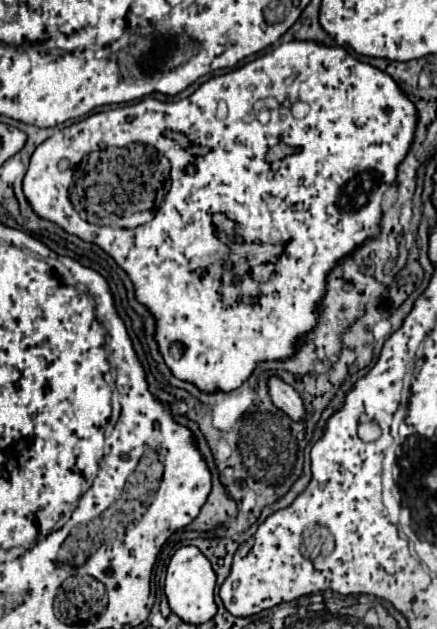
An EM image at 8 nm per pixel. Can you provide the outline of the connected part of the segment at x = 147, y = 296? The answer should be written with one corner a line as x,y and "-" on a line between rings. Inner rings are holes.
292,40
237,70
213,77
196,88
188,98
176,102
143,98
130,105
96,112
80,122
56,130
34,150
22,180
22,190
36,216
54,222
64,232
74,234
84,242
100,246
128,274
134,284
136,300
156,320
154,340
166,366
178,380
194,384
204,394
232,392
250,378
260,362
290,360
296,354
300,338
316,328
318,308
326,292
326,276
336,264
352,256
366,240
380,234
380,202
384,192
396,180
398,164
406,158
412,146
416,122
416,106
390,74
352,58
342,46
-
268,97
274,97
279,103
304,100
310,104
310,112
302,120
276,118
262,126
258,120
250,120
248,114
252,114
252,104
-
221,99
226,101
228,108
228,116
222,120
216,116
-
176,134
186,136
190,146
202,144
212,146
212,150
206,156
192,156
184,146
180,146
-
102,142
108,146
128,146
130,142
148,144
162,152
172,164
170,192
156,210
156,216
134,230
92,226
82,220
70,204
68,188
72,184
74,168
86,154
90,154
90,150
98,150
-
232,160
248,160
252,166
248,170
234,170
230,168
-
192,166
196,172
190,170
-
214,212
224,212
236,220
236,232
244,238
244,242
286,244
284,256
280,256
274,264
254,268
254,278
262,292
256,304
224,308
218,294
220,282
208,274
204,274
202,280
194,274
196,266
208,266
216,260
222,260
222,266
230,266
230,248
216,238
216,230
212,226

